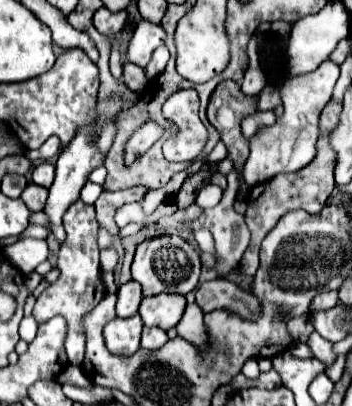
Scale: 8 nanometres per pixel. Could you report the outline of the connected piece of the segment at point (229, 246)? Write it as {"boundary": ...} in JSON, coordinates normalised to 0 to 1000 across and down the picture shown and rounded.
{"boundary":[[[659,421],[648,431],[648,466],[636,470],[631,495],[614,510],[585,515],[568,534],[574,554],[585,564],[597,564],[597,574],[608,579],[614,623],[625,633],[619,653],[614,653],[625,682],[653,672],[682,648],[682,638],[710,599],[705,554],[699,554],[693,534],[665,520],[665,490],[670,490],[676,461],[682,461],[676,426]]]}

